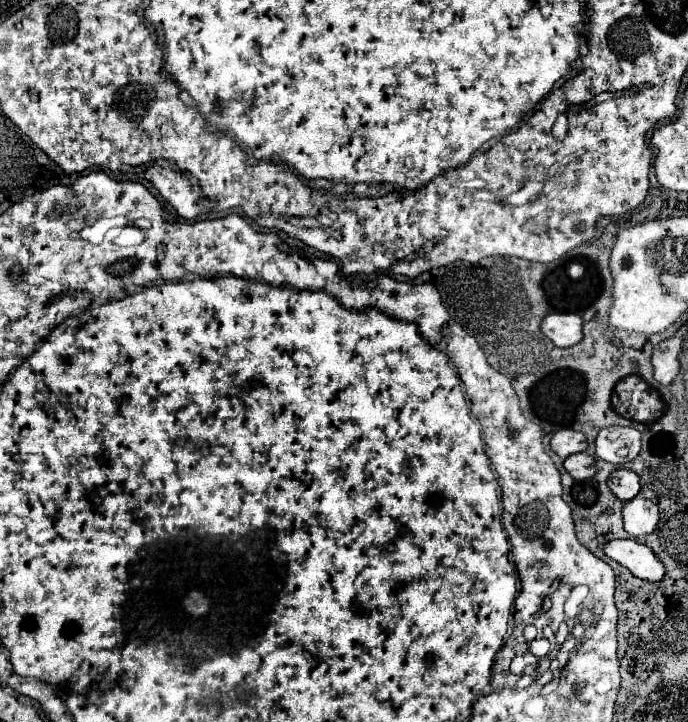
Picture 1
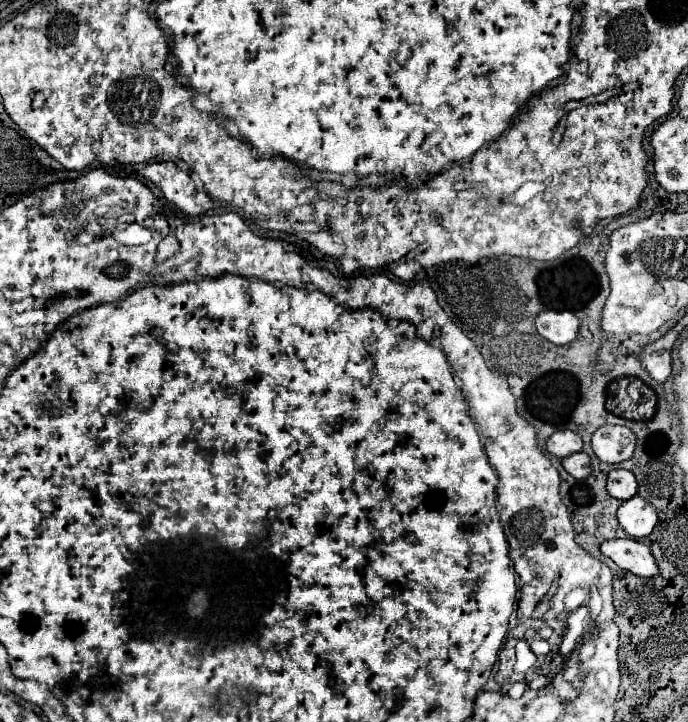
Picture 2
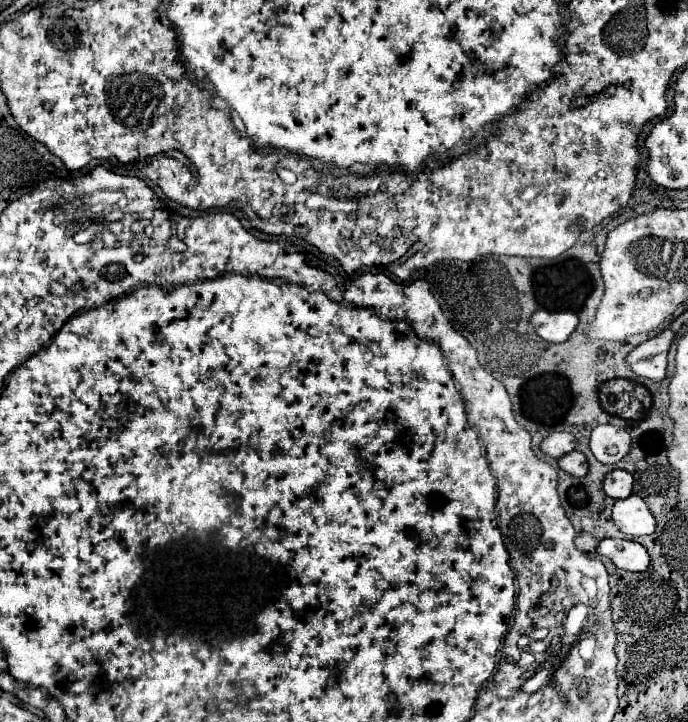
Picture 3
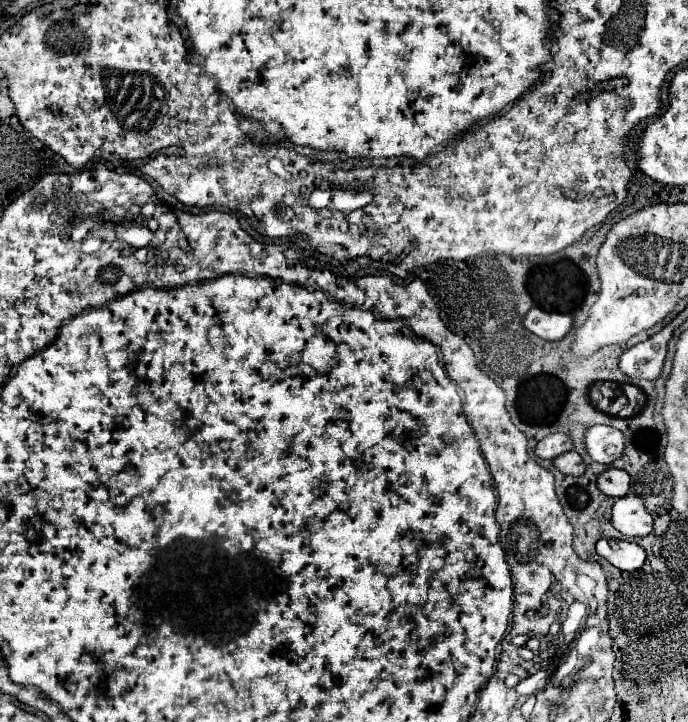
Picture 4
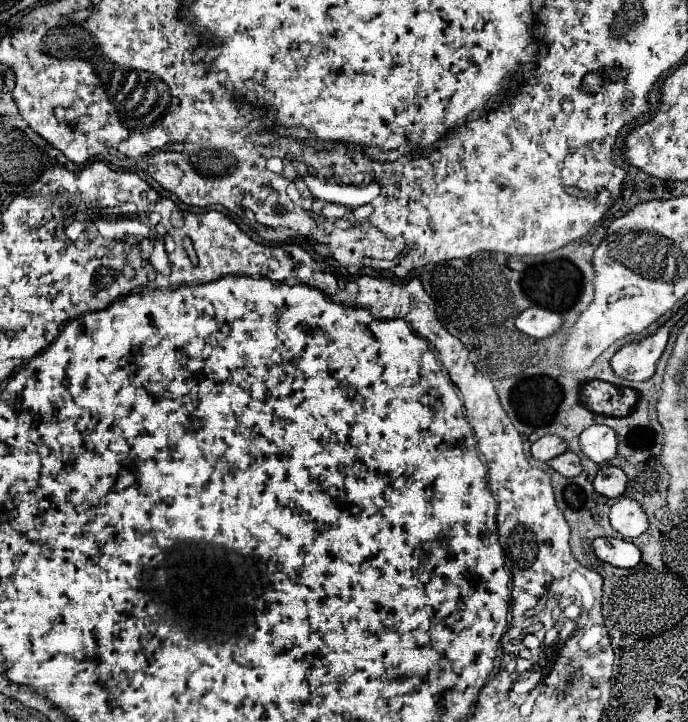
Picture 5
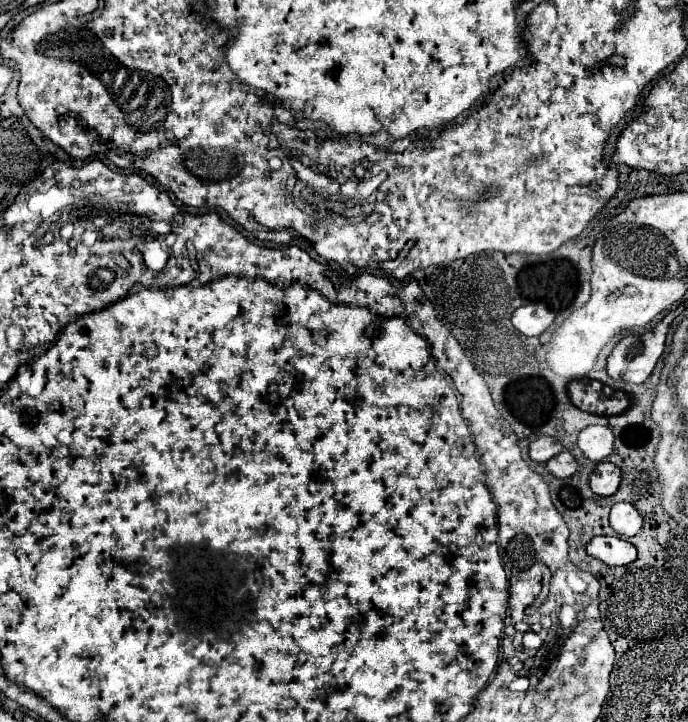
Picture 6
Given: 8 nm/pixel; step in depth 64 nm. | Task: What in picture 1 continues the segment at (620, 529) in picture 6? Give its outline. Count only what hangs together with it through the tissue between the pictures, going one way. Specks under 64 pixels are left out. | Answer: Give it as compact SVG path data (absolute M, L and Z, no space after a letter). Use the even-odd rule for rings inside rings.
M640 496L626 502L622 514L624 514L624 530L636 538L652 534L660 520L656 502L640 498Z

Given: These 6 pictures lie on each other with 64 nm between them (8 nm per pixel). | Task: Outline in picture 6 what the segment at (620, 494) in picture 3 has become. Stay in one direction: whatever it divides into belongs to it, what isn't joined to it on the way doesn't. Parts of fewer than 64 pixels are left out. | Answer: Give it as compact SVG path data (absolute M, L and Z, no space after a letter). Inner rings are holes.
M600 462L590 476L590 488L598 496L612 496L618 492L622 482L622 472L610 462Z

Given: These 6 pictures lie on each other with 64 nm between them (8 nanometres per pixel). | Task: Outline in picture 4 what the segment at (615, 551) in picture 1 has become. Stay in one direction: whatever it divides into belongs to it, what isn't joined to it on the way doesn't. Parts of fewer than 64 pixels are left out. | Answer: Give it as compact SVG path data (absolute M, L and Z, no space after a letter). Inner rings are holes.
M598 540L596 542L596 552L606 558L612 566L616 566L618 570L640 570L646 562L646 552L642 546L638 546L636 542L628 542L628 540Z

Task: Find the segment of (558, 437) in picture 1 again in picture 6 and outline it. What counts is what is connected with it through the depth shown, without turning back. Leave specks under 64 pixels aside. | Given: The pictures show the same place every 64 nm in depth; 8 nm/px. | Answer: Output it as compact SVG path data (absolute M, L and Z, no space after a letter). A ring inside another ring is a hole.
M542 436L530 444L530 458L534 462L548 462L562 450L564 450L564 446L560 444L560 440L556 440L554 436Z

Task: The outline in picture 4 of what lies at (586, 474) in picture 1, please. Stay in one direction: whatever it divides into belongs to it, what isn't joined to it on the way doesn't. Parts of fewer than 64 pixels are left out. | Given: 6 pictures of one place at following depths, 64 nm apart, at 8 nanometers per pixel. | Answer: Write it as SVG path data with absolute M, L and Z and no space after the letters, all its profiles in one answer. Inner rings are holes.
M574 450L558 456L558 458L554 460L554 466L556 466L562 474L570 474L570 476L582 476L582 474L586 472L586 464L582 462L580 454L574 452Z

